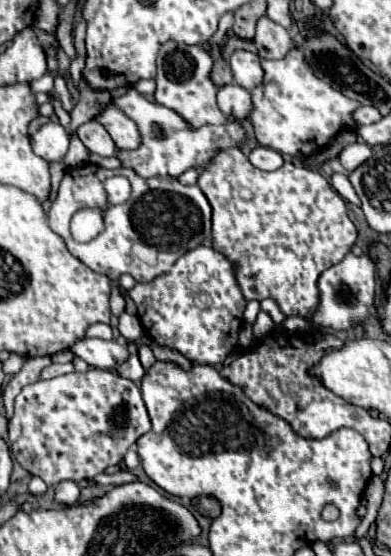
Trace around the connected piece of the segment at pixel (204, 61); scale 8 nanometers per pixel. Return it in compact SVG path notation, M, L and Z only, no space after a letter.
M176 45L160 47L160 59L158 59L158 75L156 75L156 93L154 101L158 105L164 105L172 111L176 111L192 129L198 129L202 125L224 125L228 119L222 115L222 111L216 105L216 85L210 81L210 69L214 61L210 53L202 45Z

